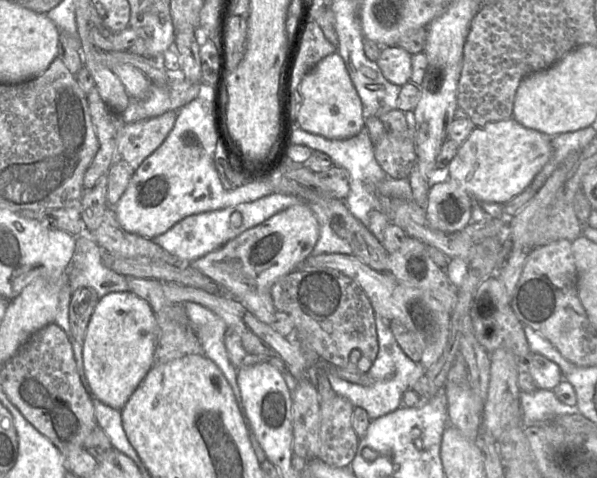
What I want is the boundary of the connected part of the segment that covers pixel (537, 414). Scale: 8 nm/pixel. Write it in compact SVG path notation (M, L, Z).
M538 388L520 393L520 409L524 424L540 424L556 416L579 412L577 406L568 406L560 401L554 390Z

